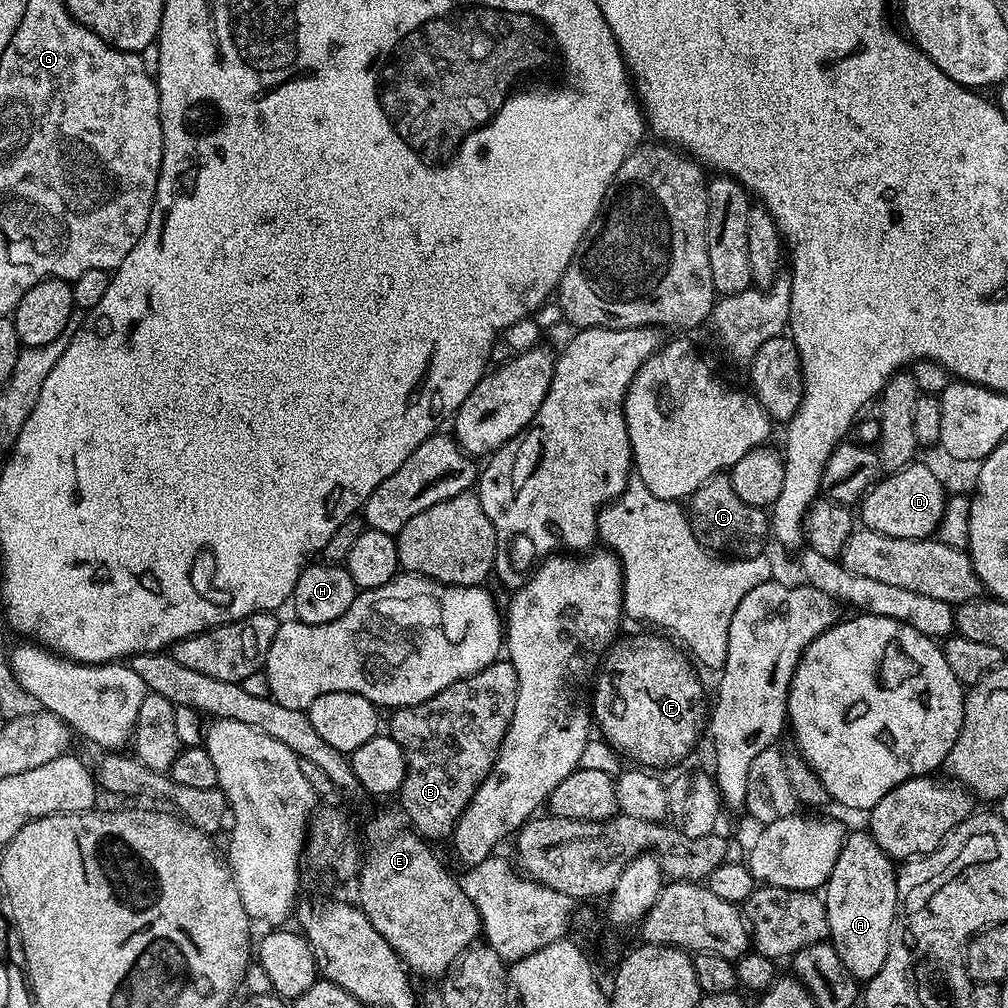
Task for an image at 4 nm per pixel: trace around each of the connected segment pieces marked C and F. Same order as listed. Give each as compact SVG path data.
M731 475L711 476L697 492L693 492L687 505L688 521L692 533L703 548L716 554L727 554L732 558L747 558L761 555L764 543L770 540L770 516L763 508L755 508L734 492Z
M621 635L619 639L615 641L603 653L602 663L599 665L598 671L594 676L594 687L590 692L590 711L594 717L595 727L600 727L599 735L603 738L607 744L614 749L621 757L627 758L629 756L632 759L633 765L639 766L644 770L660 770L656 768L668 768L671 764L676 764L679 760L684 760L692 752L692 747L700 740L700 731L705 731L706 728L706 704L704 708L704 688L700 685L700 680L696 677L696 672L692 669L693 661L689 659L687 655L671 639L660 636L624 636Z

